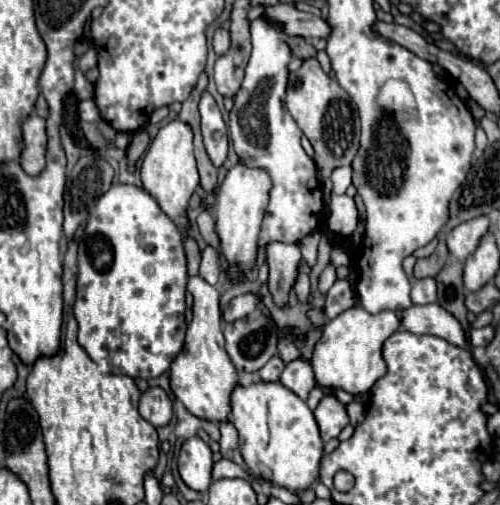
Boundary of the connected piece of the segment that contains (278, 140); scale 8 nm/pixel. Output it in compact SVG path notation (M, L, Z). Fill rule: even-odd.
M259 16L251 22L253 52L245 68L241 92L235 98L235 106L229 114L229 134L235 152L247 166L265 166L273 180L269 206L259 232L259 246L265 248L271 242L297 244L307 234L319 228L323 212L323 192L317 182L315 162L301 148L301 130L297 124L283 124L283 102L289 78L289 62L293 50L287 44L283 24Z

